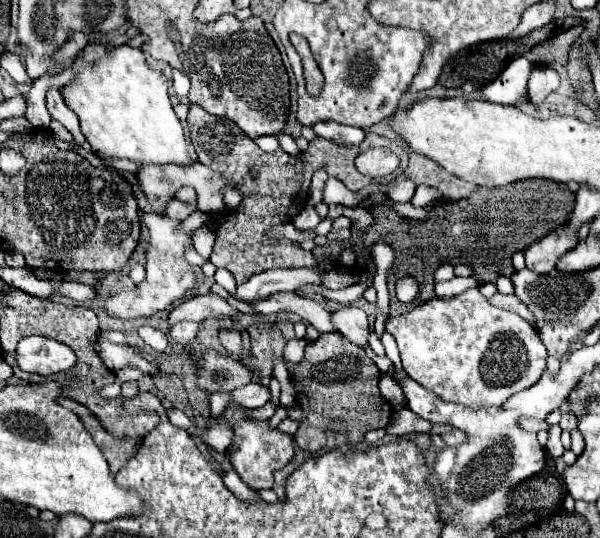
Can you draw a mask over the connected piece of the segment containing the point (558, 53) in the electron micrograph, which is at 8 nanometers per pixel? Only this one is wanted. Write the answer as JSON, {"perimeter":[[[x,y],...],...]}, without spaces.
{"perimeter":[[[572,27],[560,35],[556,35],[554,39],[548,39],[540,45],[534,47],[534,57],[540,61],[540,63],[546,63],[546,61],[558,61],[562,65],[568,63],[568,53],[574,45],[574,41],[582,35],[582,31],[578,27]]]}

